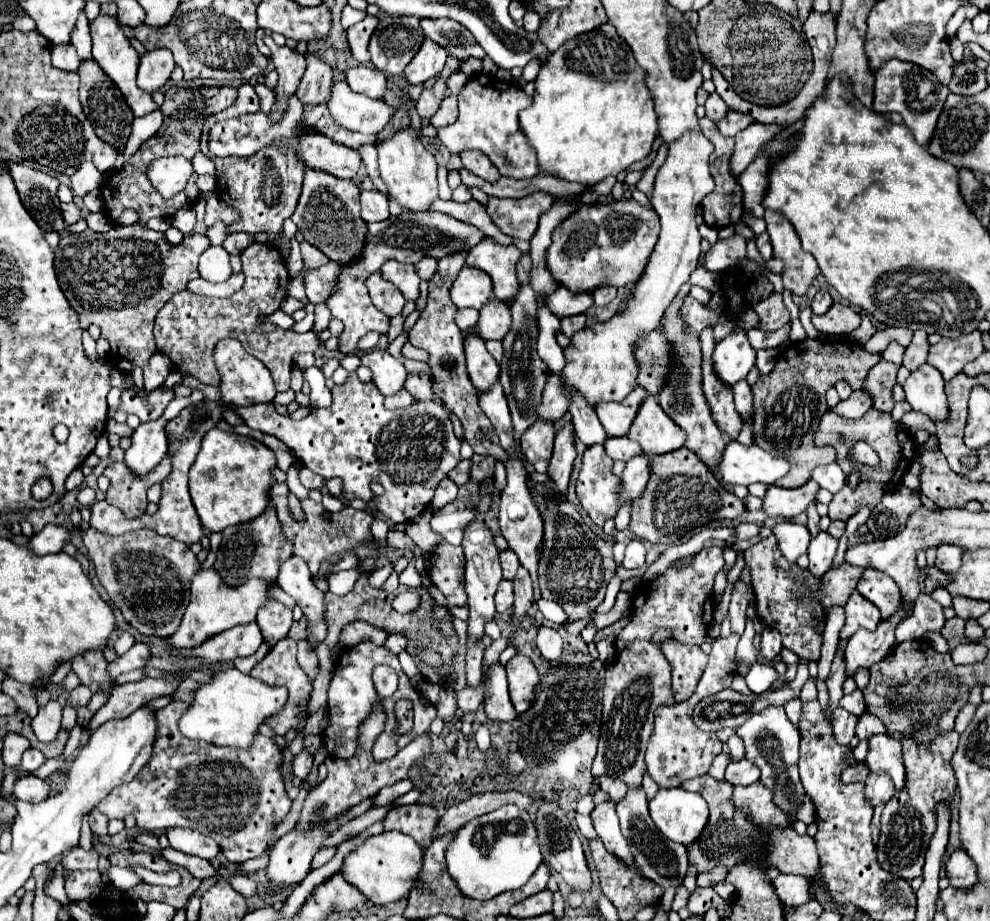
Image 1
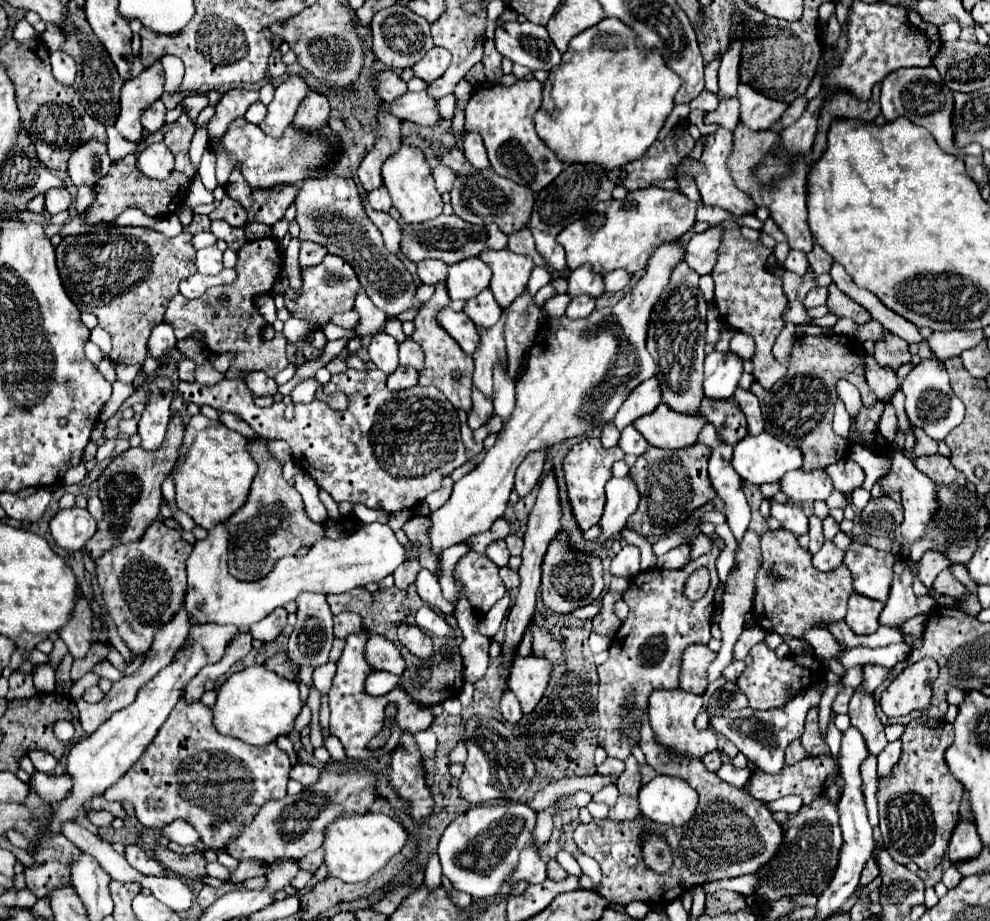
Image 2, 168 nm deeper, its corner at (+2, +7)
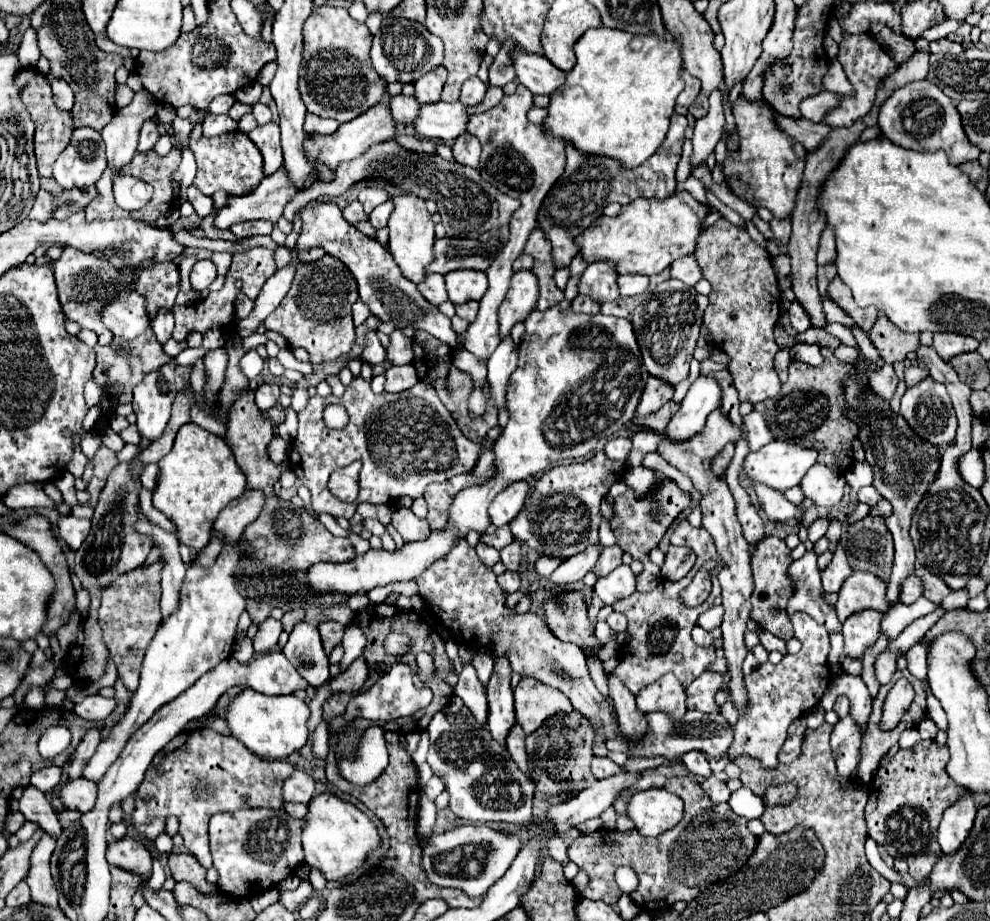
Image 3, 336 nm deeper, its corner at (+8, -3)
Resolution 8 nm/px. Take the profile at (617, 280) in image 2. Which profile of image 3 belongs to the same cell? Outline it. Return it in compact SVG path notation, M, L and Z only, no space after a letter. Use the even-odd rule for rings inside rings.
M624 274L618 278L620 294L622 296L636 296L642 294L650 284L650 278L644 274Z

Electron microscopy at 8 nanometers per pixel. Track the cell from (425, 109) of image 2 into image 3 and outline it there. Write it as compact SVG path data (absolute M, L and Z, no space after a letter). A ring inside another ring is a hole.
M436 102L420 108L420 116L414 122L416 134L428 140L454 142L466 132L466 122L470 114L462 102Z

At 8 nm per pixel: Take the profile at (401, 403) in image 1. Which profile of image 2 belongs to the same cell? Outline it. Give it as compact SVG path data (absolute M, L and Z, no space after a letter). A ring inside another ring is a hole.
M398 368L394 374L388 376L388 388L390 390L404 390L418 384L418 372L414 368Z

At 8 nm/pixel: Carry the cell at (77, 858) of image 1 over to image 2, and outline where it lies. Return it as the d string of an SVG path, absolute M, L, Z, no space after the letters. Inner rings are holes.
M174 820L172 824L166 824L166 828L144 828L140 834L166 836L170 842L176 842L180 846L196 846L200 842L200 836L196 836L196 828L192 828L192 824L188 824L186 820Z

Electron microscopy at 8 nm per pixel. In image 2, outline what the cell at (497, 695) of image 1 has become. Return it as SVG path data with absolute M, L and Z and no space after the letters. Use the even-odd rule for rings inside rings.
M502 690L502 696L500 696L500 712L502 712L502 716L508 722L518 722L522 718L522 710L520 710L518 698L510 690L508 692Z

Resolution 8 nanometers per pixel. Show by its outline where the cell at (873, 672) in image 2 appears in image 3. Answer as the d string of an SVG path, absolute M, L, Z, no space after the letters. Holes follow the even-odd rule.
M884 650L878 658L876 658L876 676L880 684L888 684L892 674L896 672L896 662L904 652L894 652L894 650Z

